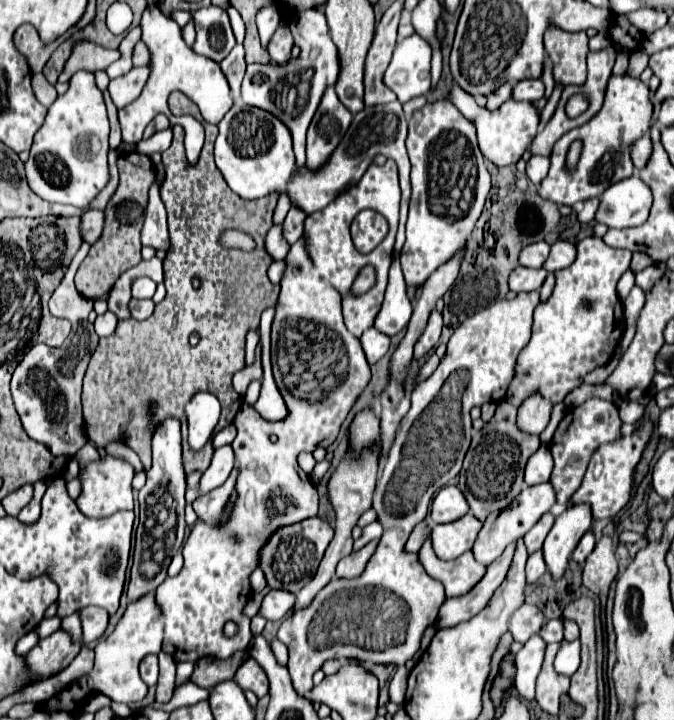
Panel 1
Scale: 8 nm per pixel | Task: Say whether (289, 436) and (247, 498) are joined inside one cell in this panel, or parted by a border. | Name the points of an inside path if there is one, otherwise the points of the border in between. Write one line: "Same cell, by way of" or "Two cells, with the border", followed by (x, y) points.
Same cell, by way of (264, 487), (251, 490)

